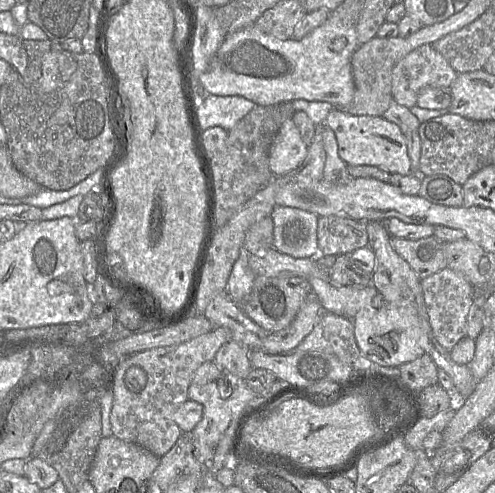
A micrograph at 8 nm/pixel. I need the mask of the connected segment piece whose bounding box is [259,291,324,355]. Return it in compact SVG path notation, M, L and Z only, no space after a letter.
M310 292L293 321L284 329L263 339L261 350L269 355L293 351L320 320L324 308L314 292Z

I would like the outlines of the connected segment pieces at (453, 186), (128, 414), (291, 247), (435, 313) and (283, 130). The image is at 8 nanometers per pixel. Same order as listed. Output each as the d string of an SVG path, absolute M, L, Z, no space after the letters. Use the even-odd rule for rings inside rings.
M442 174L422 177L418 195L434 204L463 206L462 185Z
M214 327L208 333L174 346L145 350L116 361L107 372L112 387L113 403L110 424L114 437L137 444L158 458L163 457L176 443L182 431L172 420L175 410L188 400L188 388L195 371L205 362L214 361L219 348L231 340L231 332L224 327Z
M275 206L270 216L274 224L273 248L280 253L294 258L316 259L319 255L317 240L317 215L299 208Z
M448 267L421 279L421 287L433 335L437 342L450 352L462 338L467 337L467 315L475 299L475 288L462 275Z
M292 117L280 126L269 147L269 166L275 176L297 169L307 155L308 146L303 142Z

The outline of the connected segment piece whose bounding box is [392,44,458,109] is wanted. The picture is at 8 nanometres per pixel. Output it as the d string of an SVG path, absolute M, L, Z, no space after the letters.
M424 44L402 58L392 71L392 97L410 109L425 87L449 89L458 73L432 45Z

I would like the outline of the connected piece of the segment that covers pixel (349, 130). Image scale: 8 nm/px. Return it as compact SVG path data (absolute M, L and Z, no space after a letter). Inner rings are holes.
M333 108L326 117L326 126L334 132L338 155L345 164L375 166L390 174L412 173L403 133L396 124L387 121L383 116L353 115Z

